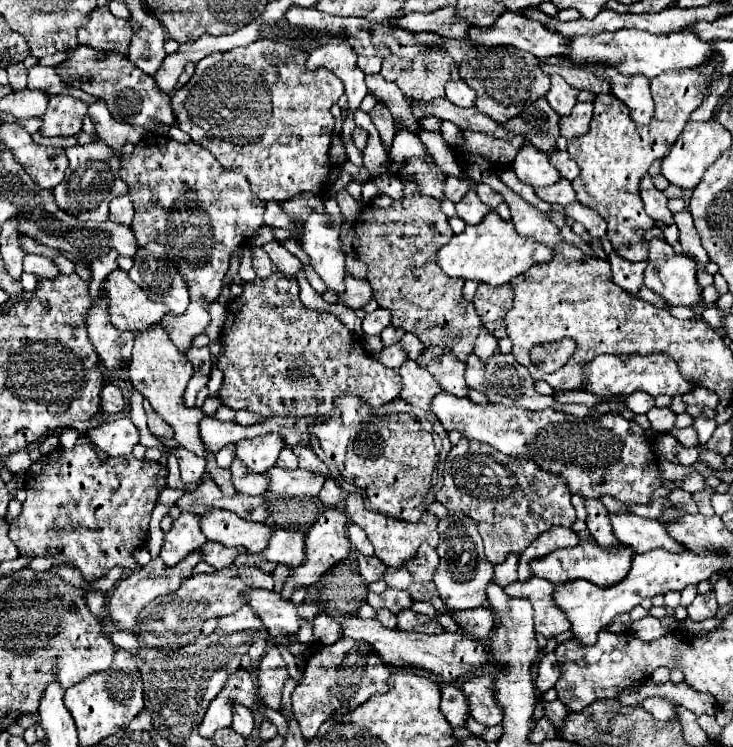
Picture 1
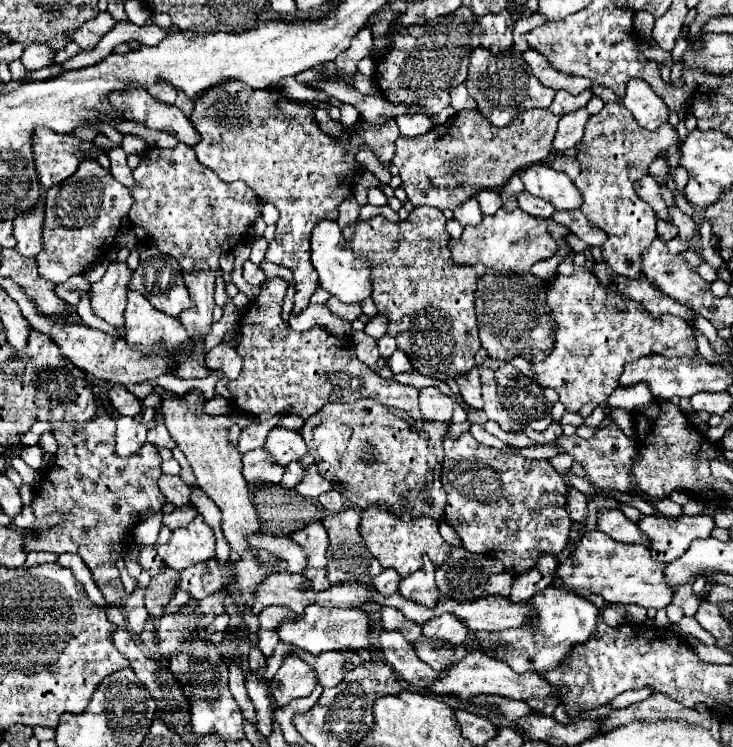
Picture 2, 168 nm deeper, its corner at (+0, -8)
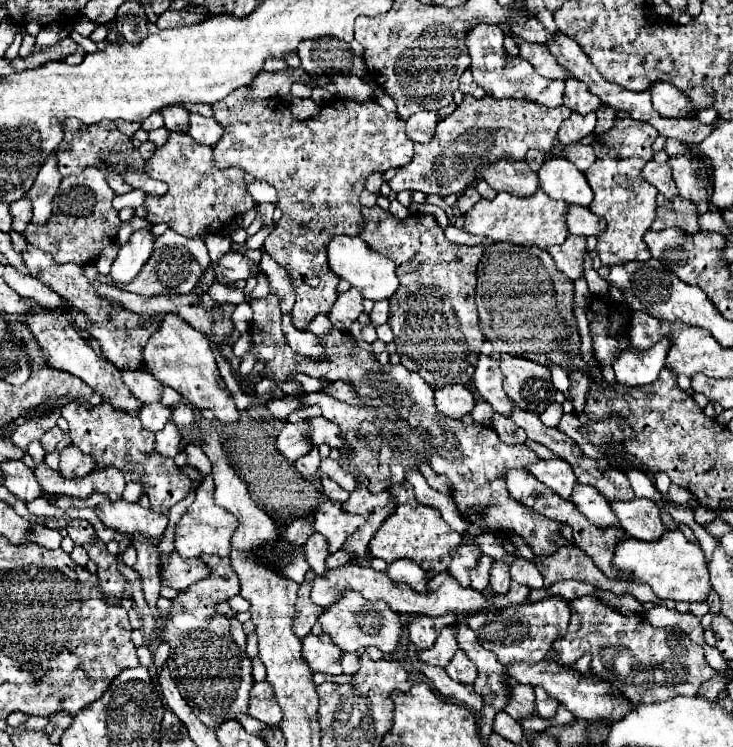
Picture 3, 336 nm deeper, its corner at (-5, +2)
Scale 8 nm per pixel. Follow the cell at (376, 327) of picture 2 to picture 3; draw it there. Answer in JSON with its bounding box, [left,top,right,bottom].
[369,300,389,326]

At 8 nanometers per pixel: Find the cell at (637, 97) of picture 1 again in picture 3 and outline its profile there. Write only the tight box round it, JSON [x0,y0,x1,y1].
[647,82,695,118]

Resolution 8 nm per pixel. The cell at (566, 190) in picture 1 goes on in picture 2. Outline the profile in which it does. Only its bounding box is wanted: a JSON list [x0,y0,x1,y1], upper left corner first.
[518,190,554,218]

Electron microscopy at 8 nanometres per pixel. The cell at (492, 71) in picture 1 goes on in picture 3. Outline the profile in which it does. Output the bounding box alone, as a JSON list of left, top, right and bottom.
[467,24,565,108]

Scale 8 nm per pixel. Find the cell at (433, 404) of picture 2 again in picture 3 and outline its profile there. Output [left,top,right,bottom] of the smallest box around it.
[435,384,475,420]

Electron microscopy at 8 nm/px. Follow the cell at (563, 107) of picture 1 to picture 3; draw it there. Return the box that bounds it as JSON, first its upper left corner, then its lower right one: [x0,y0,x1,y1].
[563,78,601,114]

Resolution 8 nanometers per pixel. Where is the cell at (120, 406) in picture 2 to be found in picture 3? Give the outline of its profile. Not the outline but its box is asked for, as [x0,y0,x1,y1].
[123,370,163,404]

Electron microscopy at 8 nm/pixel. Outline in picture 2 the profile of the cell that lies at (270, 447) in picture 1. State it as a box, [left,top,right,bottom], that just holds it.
[264,426,308,466]

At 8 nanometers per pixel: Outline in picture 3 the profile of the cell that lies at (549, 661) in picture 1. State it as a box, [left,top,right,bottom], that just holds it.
[535,688,559,718]

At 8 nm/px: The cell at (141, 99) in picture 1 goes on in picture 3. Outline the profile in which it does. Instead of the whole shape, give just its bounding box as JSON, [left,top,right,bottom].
[187,114,223,146]

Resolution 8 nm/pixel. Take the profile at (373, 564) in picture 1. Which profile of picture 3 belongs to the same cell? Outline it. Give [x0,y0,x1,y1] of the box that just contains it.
[387,560,427,592]

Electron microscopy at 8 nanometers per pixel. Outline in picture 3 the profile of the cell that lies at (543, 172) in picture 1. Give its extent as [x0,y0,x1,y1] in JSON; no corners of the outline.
[537,158,593,206]

